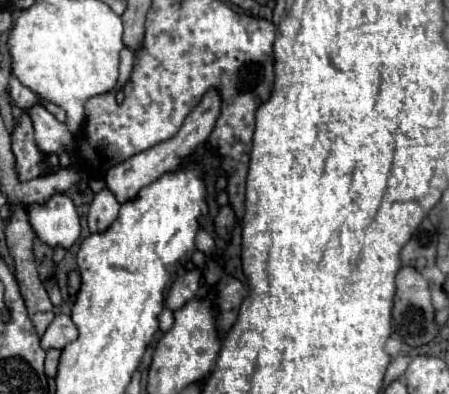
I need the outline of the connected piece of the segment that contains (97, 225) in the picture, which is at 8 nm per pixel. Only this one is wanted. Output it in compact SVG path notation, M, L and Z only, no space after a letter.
M105 187L101 189L93 203L91 203L91 209L89 209L89 229L91 233L95 231L103 231L107 229L107 225L111 225L111 221L115 221L117 213L119 213L119 201L115 199L115 195Z

